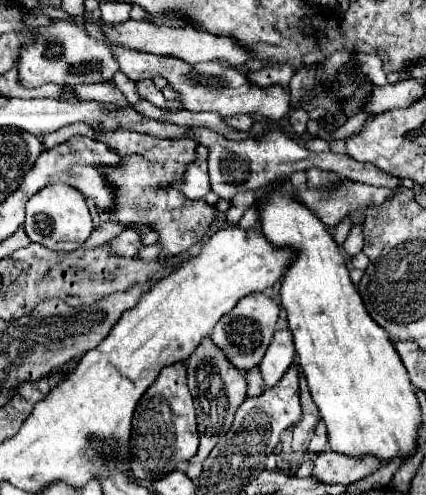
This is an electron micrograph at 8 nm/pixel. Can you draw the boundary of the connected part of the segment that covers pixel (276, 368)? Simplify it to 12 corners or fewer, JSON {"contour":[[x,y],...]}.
{"contour":[[289,329],[277,331],[259,363],[265,389],[271,389],[295,357]]}

